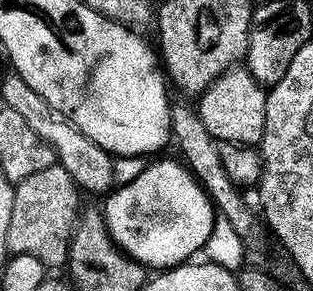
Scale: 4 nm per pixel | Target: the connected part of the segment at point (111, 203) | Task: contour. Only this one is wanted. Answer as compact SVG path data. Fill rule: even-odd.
M172 156L173 158L162 157L155 159L160 159L160 161L152 160L147 163L144 170L141 171L141 175L137 175L132 182L125 182L112 188L106 194L107 202L101 205L103 222L107 224L107 234L111 237L111 242L127 256L132 257L133 260L151 271L174 269L176 265L190 262L191 253L198 254L202 250L203 244L209 239L217 214L210 197L204 192L203 186L182 160L176 159L174 156Z

